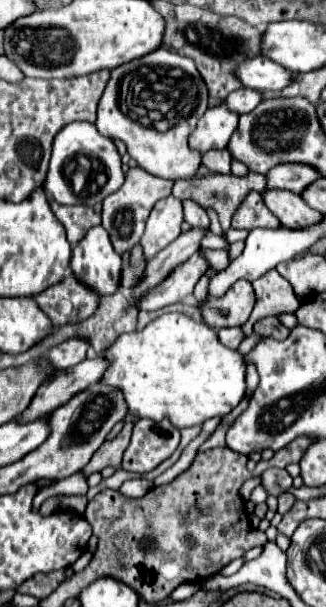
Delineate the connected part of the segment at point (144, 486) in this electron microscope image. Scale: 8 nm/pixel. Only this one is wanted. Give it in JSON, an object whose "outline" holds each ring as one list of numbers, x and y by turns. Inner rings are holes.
{"outline":[[130,479,130,481,122,483,120,493,126,497,142,497,142,495,146,495,146,491,152,489,152,485,154,483,148,479]]}

